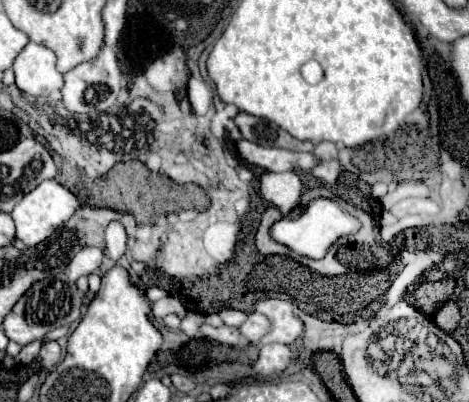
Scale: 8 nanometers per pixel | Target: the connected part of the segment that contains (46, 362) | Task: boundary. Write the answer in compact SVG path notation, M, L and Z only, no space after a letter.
M51 341L51 343L45 343L41 347L41 365L45 371L51 371L59 361L61 361L61 349L59 349L59 343L57 341Z

